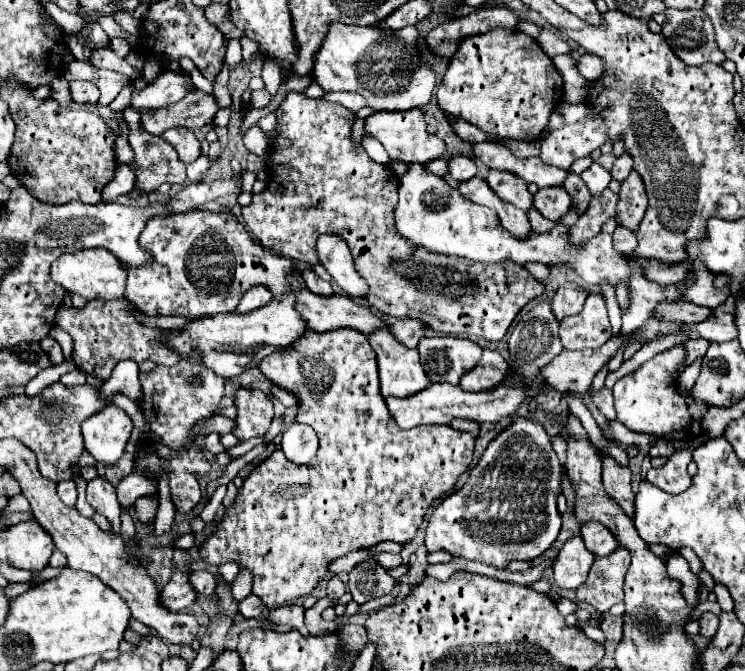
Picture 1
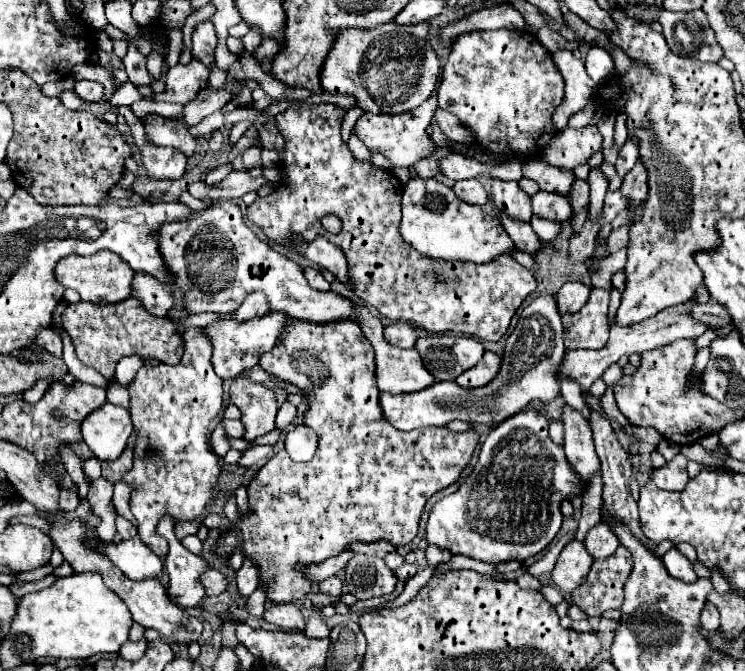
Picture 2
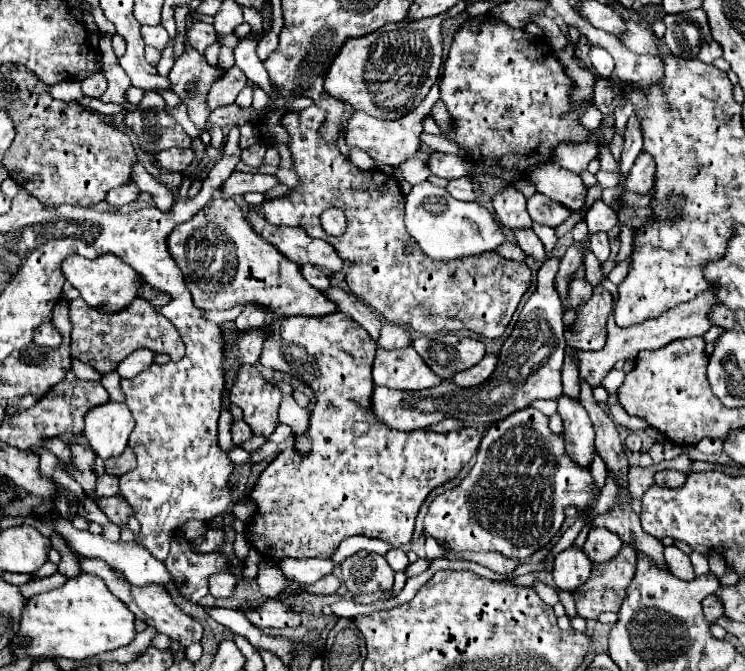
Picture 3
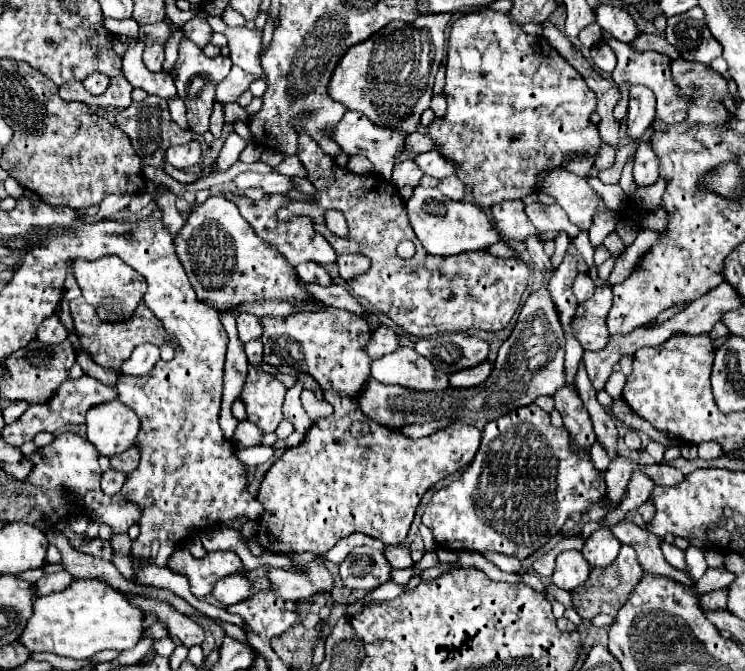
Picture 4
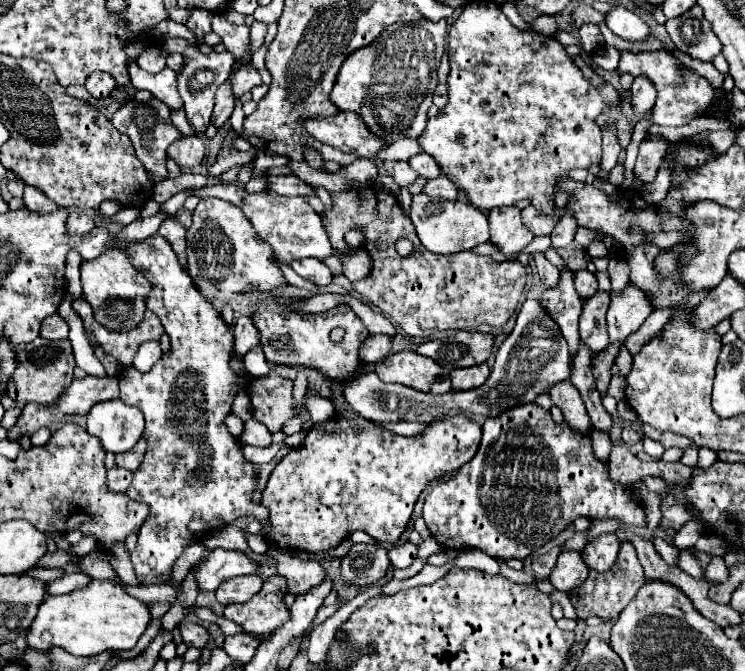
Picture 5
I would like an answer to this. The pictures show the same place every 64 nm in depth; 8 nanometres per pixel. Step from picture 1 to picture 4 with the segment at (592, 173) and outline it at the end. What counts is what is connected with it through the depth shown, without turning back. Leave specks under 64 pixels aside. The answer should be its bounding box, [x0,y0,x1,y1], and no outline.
[588,212,618,250]

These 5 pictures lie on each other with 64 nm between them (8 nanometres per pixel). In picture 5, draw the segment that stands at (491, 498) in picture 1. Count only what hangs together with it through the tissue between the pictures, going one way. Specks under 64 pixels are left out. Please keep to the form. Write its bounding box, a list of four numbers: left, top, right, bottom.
[422,402,646,560]

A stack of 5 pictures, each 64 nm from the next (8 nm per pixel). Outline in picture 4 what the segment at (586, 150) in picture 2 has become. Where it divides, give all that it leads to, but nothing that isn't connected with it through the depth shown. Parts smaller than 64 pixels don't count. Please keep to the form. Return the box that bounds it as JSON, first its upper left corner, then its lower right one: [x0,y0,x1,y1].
[564,158,594,178]

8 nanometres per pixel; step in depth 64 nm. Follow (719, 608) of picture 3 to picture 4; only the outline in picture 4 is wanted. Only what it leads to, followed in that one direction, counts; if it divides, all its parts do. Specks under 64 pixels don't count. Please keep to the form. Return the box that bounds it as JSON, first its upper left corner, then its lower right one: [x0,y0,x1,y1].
[700,588,728,610]

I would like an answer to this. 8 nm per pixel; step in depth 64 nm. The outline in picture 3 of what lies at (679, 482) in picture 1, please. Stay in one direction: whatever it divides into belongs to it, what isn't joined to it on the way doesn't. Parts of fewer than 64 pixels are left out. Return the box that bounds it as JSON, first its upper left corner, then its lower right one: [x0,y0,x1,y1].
[654,470,686,488]

